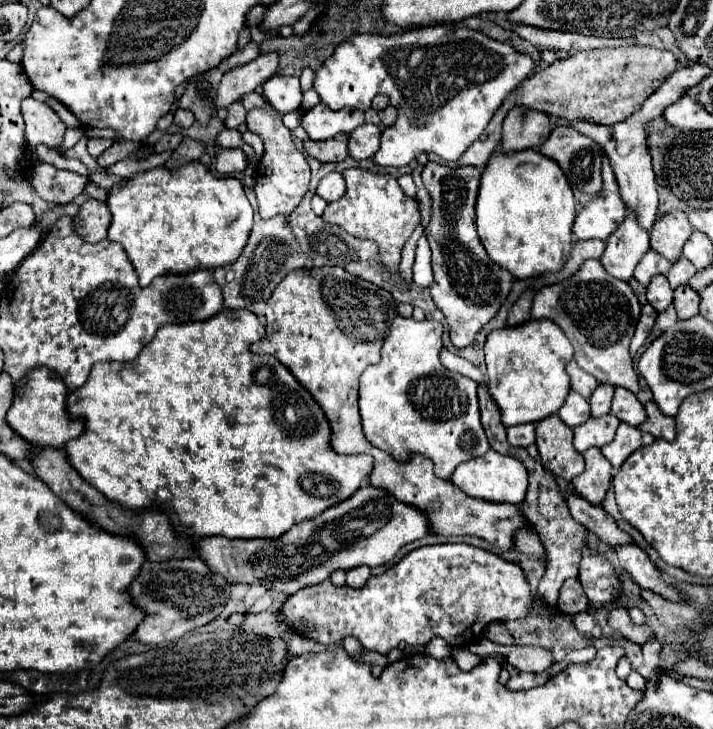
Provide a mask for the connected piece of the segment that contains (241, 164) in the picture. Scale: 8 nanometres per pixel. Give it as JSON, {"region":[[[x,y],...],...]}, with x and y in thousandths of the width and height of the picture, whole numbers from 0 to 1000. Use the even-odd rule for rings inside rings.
{"region":[[[310,204],[302,221],[302,232],[310,240],[321,237],[344,237],[346,232],[346,213],[338,204]]]}

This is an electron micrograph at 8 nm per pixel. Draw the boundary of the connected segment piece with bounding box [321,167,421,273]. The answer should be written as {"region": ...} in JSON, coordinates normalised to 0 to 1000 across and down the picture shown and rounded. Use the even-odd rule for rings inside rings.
{"region":[[[495,229],[481,235],[481,246],[487,251],[487,262],[478,273],[456,284],[450,295],[453,303],[478,311],[495,325],[526,331],[532,339],[534,364],[548,374],[560,374],[560,347],[582,311],[590,309],[588,276],[582,270],[571,270],[551,240],[532,240],[515,232]]]}

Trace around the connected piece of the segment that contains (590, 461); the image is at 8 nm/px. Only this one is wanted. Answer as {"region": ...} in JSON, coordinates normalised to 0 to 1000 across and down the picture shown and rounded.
{"region":[[[832,613],[818,621],[820,627],[820,646],[809,652],[801,663],[806,674],[832,693],[843,693],[849,676],[857,665],[857,635],[843,624],[843,616]]]}

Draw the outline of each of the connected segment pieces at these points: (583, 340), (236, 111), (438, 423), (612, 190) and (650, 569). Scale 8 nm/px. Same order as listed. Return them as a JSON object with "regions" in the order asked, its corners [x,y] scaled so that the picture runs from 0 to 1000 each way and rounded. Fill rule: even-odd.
{"regions":[[[[835,355],[820,358],[804,383],[762,394],[748,413],[748,438],[770,438],[790,451],[806,476],[806,495],[818,509],[829,512],[840,525],[877,531],[885,539],[896,536],[896,520],[882,487],[882,468],[896,427],[899,418],[888,396],[877,385],[857,380]]],[[[332,139],[332,141],[324,141],[324,144],[321,144],[321,158],[318,158],[318,163],[316,163],[316,171],[318,171],[321,177],[335,177],[335,171],[344,169],[344,160],[346,160],[344,147],[341,147],[335,139]]],[[[557,432],[537,471],[534,495],[506,514],[504,561],[509,594],[520,610],[562,635],[576,624],[593,624],[610,635],[616,657],[630,657],[647,632],[680,624],[686,605],[672,575],[669,525],[619,501],[619,460],[619,443]]],[[[849,210],[844,214],[843,237],[846,270],[835,270],[806,298],[804,322],[812,331],[823,331],[823,328],[849,331],[865,314],[865,306],[877,303],[879,295],[879,284],[871,276],[863,237]]],[[[888,745],[868,748],[868,750],[863,750],[863,759],[865,759],[865,767],[868,767],[871,781],[874,781],[899,808],[913,808],[913,811],[927,813],[930,819],[952,822],[952,813],[927,794],[924,781],[913,772],[913,767],[910,767],[893,748],[888,748]]]]}

